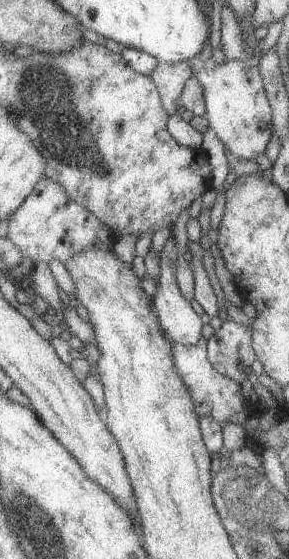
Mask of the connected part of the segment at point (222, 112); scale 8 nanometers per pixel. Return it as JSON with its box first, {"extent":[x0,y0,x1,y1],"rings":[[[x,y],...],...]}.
{"extent":[186,53,273,160],"rings":[[[197,53],[186,59],[186,62],[203,88],[208,127],[215,132],[223,147],[240,160],[254,160],[264,153],[270,135],[273,134],[270,122],[272,113],[256,59],[226,59],[217,63],[212,56],[201,60]]]}

